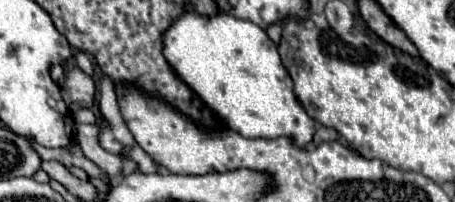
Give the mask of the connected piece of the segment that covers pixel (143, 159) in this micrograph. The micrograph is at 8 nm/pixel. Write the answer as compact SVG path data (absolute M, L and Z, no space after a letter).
M135 146L129 150L129 158L133 158L139 166L139 170L143 172L155 172L155 162L151 160L151 156L147 152L143 152L141 146Z

